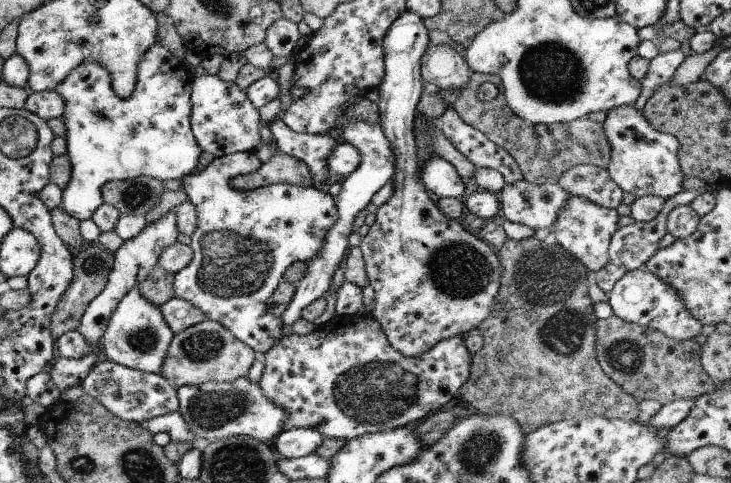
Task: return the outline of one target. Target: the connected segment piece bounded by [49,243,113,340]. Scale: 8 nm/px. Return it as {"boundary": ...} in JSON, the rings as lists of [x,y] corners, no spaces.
{"boundary":[[[89,243],[87,248],[79,249],[73,256],[71,282],[57,301],[55,310],[50,316],[49,332],[53,340],[79,326],[79,318],[85,312],[87,304],[103,290],[111,266],[113,266],[113,253],[97,243]]]}

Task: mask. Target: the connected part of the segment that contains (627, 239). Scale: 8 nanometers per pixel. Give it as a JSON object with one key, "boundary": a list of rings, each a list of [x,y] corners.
{"boundary":[[[701,186],[700,188],[687,190],[682,189],[677,194],[671,196],[671,198],[664,199],[663,206],[659,211],[659,214],[647,222],[634,221],[633,224],[629,224],[624,227],[619,227],[611,236],[611,240],[608,244],[608,259],[607,264],[592,274],[595,284],[599,287],[599,290],[603,294],[608,294],[611,287],[615,284],[615,281],[623,276],[627,271],[639,269],[639,266],[643,264],[648,258],[651,258],[655,252],[657,252],[658,242],[665,236],[666,233],[666,218],[670,210],[673,210],[676,206],[689,205],[690,202],[699,194],[704,192],[711,192],[710,186]]]}

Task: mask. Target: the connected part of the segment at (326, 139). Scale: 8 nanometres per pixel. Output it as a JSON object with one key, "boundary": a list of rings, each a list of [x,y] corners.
{"boundary":[[[280,115],[268,124],[276,152],[285,153],[303,161],[310,169],[311,186],[327,188],[325,181],[330,173],[327,170],[327,156],[337,146],[333,132],[307,134],[293,132],[281,119]]]}

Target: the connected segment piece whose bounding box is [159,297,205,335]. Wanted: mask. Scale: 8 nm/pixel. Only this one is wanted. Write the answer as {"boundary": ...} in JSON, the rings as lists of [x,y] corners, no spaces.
{"boundary":[[[171,297],[159,307],[159,310],[161,310],[163,320],[172,330],[173,335],[205,319],[199,308],[195,308],[193,304],[179,297]]]}

